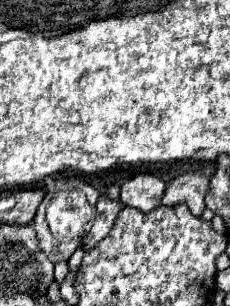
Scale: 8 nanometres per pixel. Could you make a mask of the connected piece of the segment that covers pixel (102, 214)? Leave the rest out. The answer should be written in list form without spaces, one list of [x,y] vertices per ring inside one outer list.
[[[100,198],[98,200],[98,210],[96,210],[96,222],[92,226],[92,230],[86,234],[86,238],[82,240],[82,244],[88,248],[92,248],[92,244],[98,244],[112,228],[114,224],[114,216],[118,216],[118,212],[122,210],[122,202],[114,204],[112,200]]]

